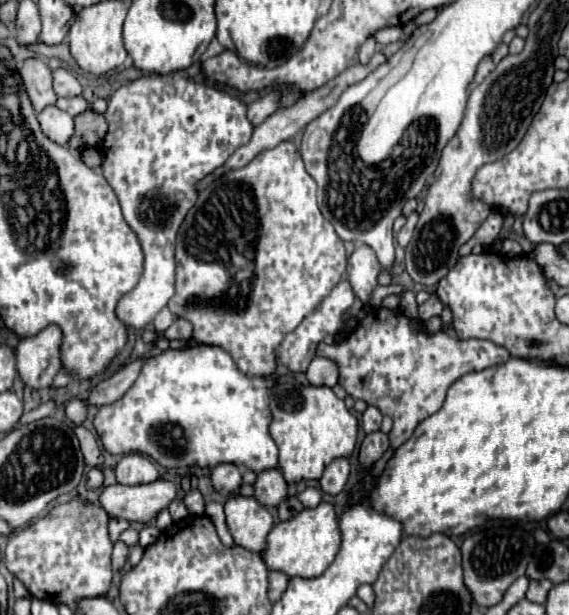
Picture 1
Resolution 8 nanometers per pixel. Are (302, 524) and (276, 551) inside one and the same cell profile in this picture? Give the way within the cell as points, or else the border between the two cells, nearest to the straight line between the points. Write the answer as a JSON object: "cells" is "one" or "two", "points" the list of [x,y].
{"cells":"one","points":[[285,554]]}

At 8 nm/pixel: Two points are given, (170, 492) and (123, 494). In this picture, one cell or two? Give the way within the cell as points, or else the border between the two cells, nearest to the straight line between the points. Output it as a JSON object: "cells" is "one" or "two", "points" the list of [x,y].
{"cells":"one","points":[[147,493]]}

